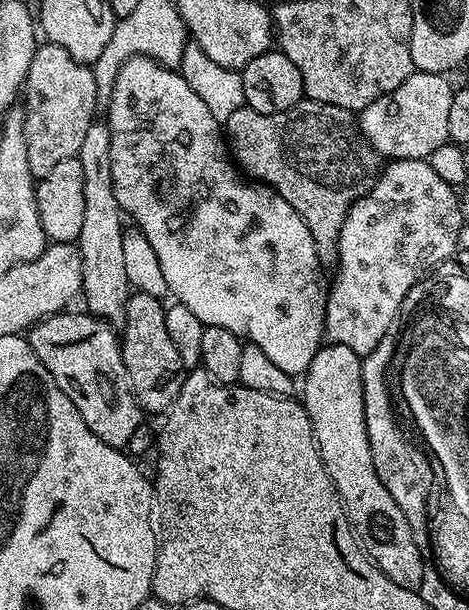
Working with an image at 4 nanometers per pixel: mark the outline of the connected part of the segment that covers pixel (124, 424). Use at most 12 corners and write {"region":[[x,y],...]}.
{"region":[[88,311],[27,340],[103,443],[124,450],[143,410],[121,338]]}

